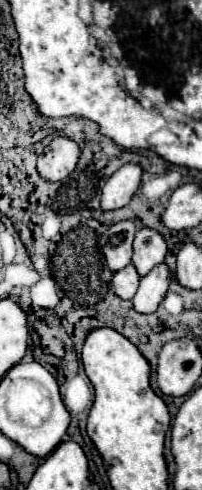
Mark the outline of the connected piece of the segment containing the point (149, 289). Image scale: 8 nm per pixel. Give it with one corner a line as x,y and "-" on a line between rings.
160,262
156,268
152,268
138,286
138,292
132,298
134,310
142,314
152,314
160,306
162,298
168,292
170,284
170,268
166,262

